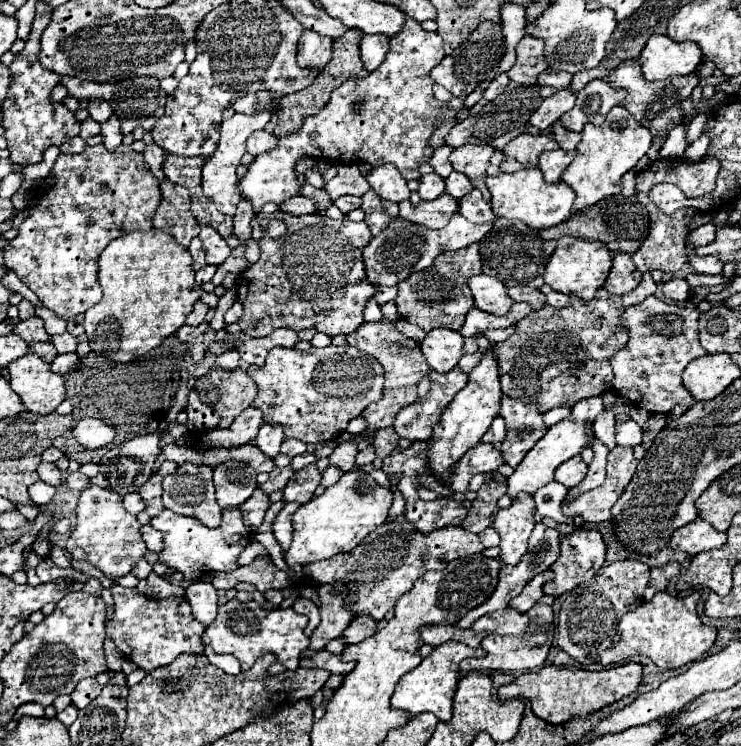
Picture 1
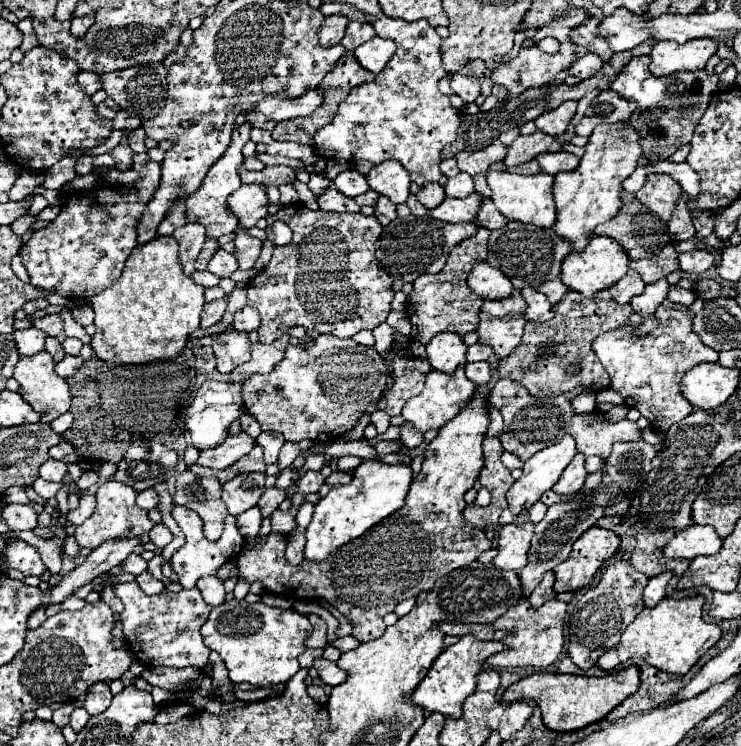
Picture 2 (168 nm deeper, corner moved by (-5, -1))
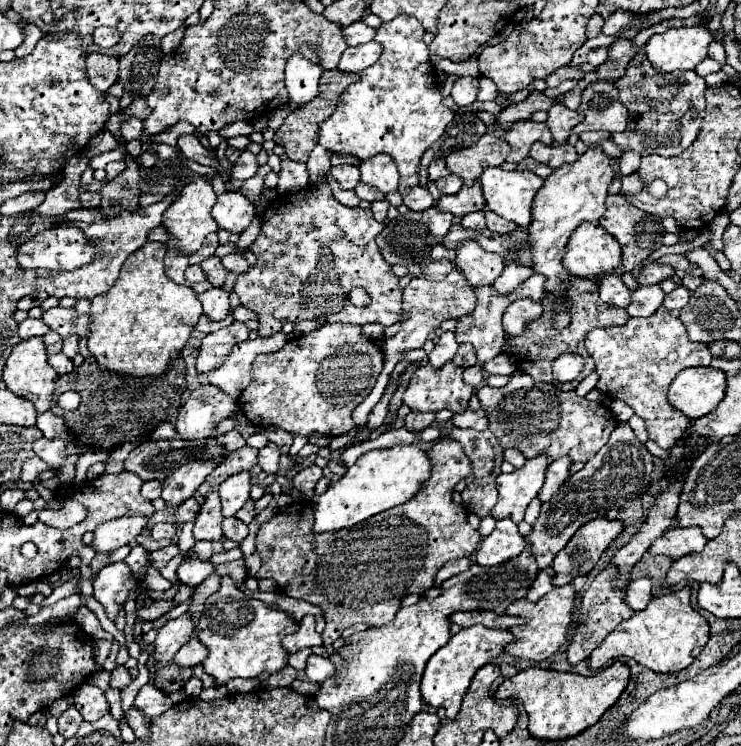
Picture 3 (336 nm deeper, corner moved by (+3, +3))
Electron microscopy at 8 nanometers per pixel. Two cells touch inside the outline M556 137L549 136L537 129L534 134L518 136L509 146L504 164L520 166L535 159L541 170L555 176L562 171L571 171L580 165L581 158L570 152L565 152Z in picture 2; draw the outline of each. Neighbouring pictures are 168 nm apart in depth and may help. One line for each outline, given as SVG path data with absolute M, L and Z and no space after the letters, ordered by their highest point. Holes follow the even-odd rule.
M540 129L529 136L518 136L509 146L504 164L508 167L520 166L535 159L540 153L560 152L563 146L556 139Z
M564 150L553 153L540 153L535 158L541 170L546 174L555 176L562 171L571 171L580 165L581 158Z

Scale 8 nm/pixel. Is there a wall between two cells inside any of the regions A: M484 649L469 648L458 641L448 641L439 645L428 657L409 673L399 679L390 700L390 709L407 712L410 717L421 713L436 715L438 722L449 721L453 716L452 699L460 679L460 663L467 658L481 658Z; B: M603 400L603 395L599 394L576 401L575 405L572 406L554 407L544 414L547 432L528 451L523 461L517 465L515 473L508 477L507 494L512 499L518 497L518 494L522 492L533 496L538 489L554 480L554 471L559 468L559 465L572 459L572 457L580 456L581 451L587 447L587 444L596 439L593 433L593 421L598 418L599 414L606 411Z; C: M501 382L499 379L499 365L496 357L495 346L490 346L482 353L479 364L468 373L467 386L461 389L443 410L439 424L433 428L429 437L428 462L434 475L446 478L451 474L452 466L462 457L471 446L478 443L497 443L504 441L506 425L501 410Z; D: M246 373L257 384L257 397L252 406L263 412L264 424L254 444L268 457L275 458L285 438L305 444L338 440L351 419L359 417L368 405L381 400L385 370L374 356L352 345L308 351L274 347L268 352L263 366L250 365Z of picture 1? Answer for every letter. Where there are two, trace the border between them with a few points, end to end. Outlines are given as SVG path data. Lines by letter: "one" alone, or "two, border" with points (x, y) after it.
A: one
B: two, border (572, 406), (565, 418), (547, 428)
C: two, border (499, 416), (497, 415), (493, 419), (482, 435), (481, 441)
D: two, border (264, 423), (275, 422), (280, 424), (285, 437)

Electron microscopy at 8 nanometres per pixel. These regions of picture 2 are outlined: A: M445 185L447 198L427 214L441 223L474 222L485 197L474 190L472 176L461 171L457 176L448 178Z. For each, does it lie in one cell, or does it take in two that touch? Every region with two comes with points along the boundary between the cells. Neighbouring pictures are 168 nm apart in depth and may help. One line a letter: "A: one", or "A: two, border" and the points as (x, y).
A: two, border (474, 190), (464, 197), (447, 197)

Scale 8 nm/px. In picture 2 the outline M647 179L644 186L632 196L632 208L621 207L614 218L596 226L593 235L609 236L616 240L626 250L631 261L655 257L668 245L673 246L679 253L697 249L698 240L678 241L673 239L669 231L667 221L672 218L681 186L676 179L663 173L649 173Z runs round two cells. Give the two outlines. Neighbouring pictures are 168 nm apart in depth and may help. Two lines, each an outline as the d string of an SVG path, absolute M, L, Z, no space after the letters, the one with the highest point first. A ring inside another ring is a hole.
M649 173L644 186L635 192L638 201L660 219L670 221L679 200L681 186L670 175Z
M632 196L632 208L628 208L628 206L621 207L620 212L617 212L614 218L596 226L593 235L609 236L609 238L616 240L626 250L631 261L655 257L668 245L673 246L679 253L695 250L698 243L696 239L687 241L673 239L667 221L650 212L635 196Z

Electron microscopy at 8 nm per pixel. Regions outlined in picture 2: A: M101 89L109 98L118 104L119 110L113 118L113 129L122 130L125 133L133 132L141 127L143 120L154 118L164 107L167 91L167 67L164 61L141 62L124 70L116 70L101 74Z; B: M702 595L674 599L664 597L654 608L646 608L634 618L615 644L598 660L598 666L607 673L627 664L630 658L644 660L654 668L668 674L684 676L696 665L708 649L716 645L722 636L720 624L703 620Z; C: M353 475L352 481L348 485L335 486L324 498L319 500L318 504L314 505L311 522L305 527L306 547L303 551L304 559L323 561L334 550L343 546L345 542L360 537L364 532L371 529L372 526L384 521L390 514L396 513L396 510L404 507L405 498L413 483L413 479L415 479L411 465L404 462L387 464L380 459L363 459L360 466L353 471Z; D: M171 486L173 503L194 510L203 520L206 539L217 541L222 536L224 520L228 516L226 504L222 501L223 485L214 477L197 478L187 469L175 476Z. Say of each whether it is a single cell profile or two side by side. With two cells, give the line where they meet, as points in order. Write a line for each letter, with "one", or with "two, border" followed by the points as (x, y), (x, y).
A: two, border (119, 109), (135, 113), (142, 121)
B: one
C: one
D: one

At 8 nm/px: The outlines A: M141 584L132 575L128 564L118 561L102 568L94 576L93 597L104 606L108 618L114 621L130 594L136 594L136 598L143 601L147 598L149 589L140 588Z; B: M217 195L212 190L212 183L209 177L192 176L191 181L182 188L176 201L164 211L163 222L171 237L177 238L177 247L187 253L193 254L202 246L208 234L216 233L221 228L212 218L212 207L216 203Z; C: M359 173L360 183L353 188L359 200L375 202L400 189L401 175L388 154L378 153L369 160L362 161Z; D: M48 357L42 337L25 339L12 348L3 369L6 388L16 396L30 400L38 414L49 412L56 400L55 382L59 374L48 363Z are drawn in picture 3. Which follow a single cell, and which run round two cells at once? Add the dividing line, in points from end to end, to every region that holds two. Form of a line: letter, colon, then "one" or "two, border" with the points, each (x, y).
A: one
B: one
C: two, border (360, 182), (372, 185), (385, 194)
D: one

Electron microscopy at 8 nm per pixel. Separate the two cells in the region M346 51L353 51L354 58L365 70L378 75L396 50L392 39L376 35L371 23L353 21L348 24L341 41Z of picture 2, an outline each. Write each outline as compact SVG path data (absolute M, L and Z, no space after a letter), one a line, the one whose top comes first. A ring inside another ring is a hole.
M350 21L341 44L346 48L346 51L353 51L358 46L364 45L364 42L368 42L368 40L372 40L376 36L372 22L365 24L358 21Z
M378 35L364 45L353 50L354 58L365 70L378 75L384 69L396 50L395 42L392 39L384 39Z

